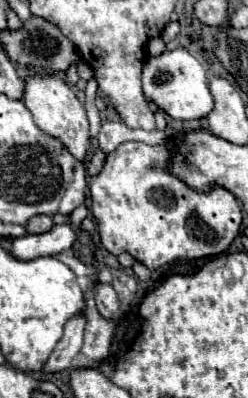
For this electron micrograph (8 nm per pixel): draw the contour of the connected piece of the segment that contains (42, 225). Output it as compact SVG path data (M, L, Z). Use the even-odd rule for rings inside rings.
M34 215L28 223L26 223L26 231L28 233L44 233L44 231L50 231L52 229L52 217L48 215Z

